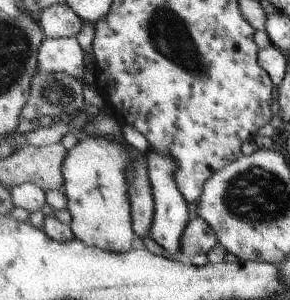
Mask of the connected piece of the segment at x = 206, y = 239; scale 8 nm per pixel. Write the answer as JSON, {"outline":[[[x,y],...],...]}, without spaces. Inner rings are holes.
{"outline":[[[191,218],[182,234],[181,255],[189,261],[198,254],[206,254],[218,241],[214,229],[205,219]]]}

